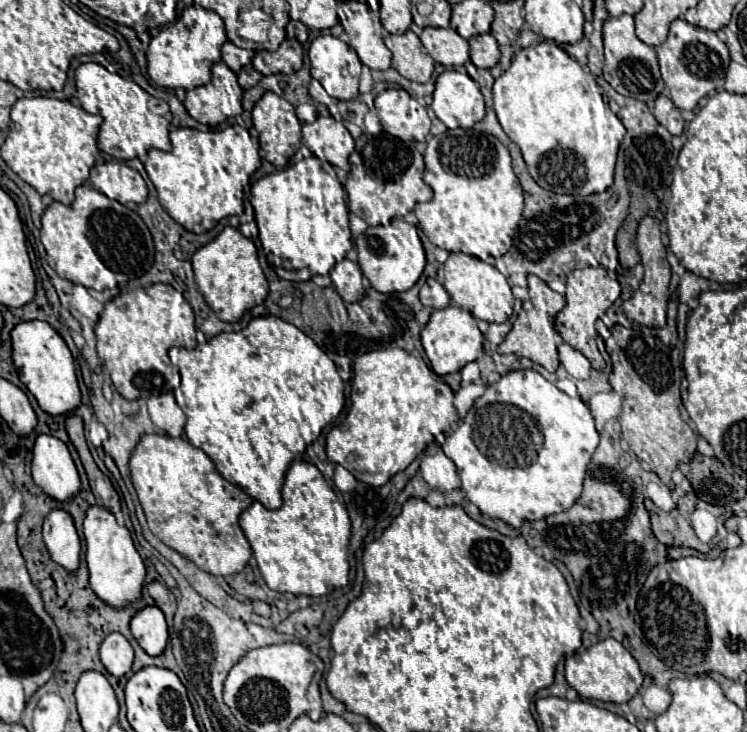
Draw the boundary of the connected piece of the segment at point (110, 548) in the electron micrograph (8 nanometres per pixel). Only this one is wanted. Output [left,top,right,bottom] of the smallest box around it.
[84,507,146,607]

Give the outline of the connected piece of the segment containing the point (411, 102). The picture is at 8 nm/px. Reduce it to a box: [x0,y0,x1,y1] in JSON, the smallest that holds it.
[374,89,430,141]

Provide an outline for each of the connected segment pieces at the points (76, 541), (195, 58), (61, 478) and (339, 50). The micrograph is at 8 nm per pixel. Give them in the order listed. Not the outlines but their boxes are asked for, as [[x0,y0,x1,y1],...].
[[44,509,80,571],[146,5,228,89],[32,433,80,501],[310,35,362,101]]

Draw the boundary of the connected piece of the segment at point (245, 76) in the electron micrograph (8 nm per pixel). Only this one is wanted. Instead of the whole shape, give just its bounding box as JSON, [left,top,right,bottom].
[238,65,262,89]

